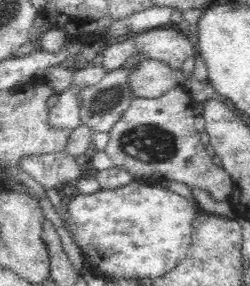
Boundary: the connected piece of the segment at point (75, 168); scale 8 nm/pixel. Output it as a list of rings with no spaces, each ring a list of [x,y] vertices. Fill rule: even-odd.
[[[64,150],[61,152],[31,155],[21,160],[21,168],[44,188],[61,190],[68,184],[77,184],[87,173],[87,169],[75,161]]]

